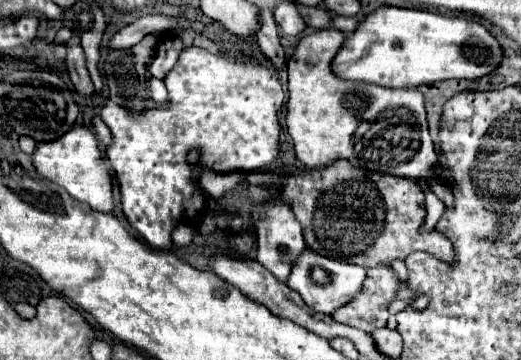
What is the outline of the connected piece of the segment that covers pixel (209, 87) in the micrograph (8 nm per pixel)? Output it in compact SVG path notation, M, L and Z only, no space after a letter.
M186 48L174 70L168 72L164 80L168 88L168 106L158 106L156 110L146 110L144 114L134 116L132 112L108 102L102 108L102 120L112 132L112 146L108 148L108 160L116 172L122 196L124 214L134 230L156 250L170 250L170 234L178 220L184 216L184 200L196 192L194 172L202 170L202 164L190 166L186 157L190 150L199 150L209 157L205 170L217 173L257 172L262 166L270 164L278 156L278 138L280 138L280 108L284 102L282 86L276 78L272 66L260 64L256 58L236 58L236 54L210 54L202 48Z

